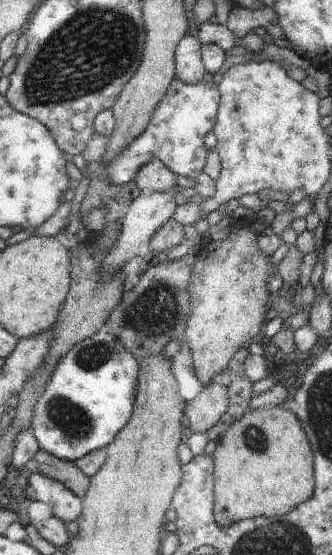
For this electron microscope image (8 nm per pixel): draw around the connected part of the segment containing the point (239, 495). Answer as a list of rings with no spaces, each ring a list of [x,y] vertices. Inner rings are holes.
[[[272,405],[246,411],[242,418],[229,426],[217,443],[212,456],[215,521],[221,527],[227,527],[244,519],[283,515],[290,512],[298,503],[310,498],[315,487],[313,452],[310,446],[299,418],[292,411]]]

